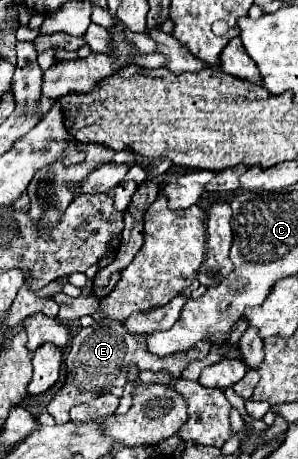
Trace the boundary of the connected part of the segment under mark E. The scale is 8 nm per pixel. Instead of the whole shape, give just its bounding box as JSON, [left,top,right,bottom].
[47,319,209,425]

